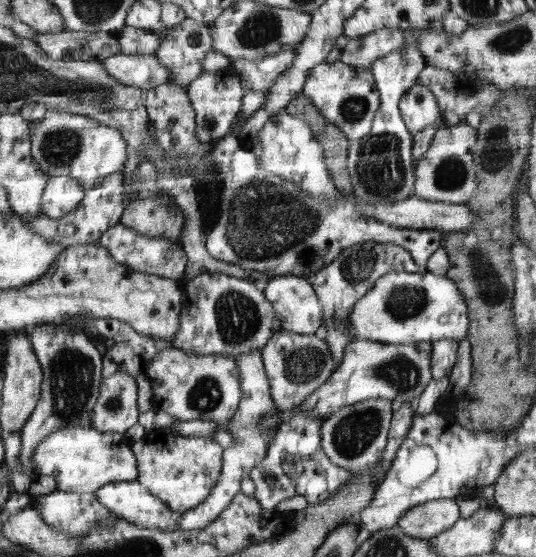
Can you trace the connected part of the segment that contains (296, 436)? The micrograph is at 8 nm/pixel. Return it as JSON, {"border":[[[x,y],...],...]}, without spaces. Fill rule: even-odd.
{"border":[[[293,415],[289,422],[281,424],[279,431],[269,447],[266,458],[260,460],[258,466],[250,472],[251,480],[255,484],[254,497],[264,509],[282,509],[282,504],[293,496],[303,495],[307,502],[315,504],[327,500],[334,492],[337,492],[344,484],[350,482],[352,472],[346,468],[337,466],[322,450],[321,425],[324,420],[315,415]]]}

